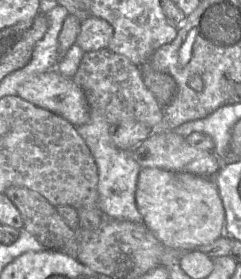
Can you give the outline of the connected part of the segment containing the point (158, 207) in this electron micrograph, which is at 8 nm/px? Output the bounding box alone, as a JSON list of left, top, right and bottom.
[135,167,225,251]

